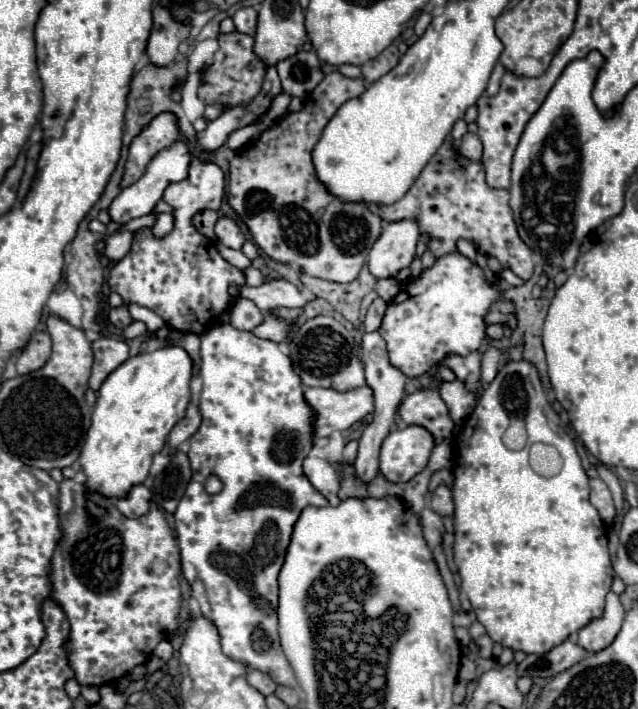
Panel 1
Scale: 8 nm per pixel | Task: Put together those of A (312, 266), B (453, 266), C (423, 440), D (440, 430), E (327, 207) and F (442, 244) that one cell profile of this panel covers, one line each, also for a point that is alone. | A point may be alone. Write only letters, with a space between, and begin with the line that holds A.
A E
B
C
D
F

